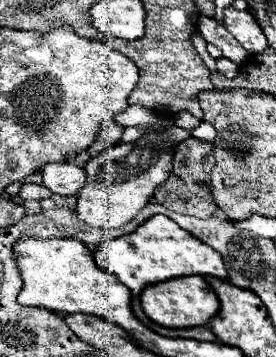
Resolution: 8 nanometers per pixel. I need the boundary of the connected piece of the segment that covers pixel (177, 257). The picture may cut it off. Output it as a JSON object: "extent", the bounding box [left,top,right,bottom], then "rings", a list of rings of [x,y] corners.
{"extent":[94,215,226,341],"rings":[[[154,215],[144,225],[136,227],[136,231],[100,243],[94,249],[94,261],[100,267],[104,267],[110,273],[114,273],[130,289],[134,315],[146,327],[150,327],[152,331],[156,331],[156,333],[160,333],[164,337],[190,337],[190,339],[200,339],[200,341],[216,341],[216,335],[208,327],[166,329],[166,327],[154,323],[152,319],[148,319],[144,315],[142,307],[140,307],[140,293],[142,293],[142,289],[146,285],[152,285],[152,283],[158,283],[158,281],[184,277],[184,275],[212,275],[212,277],[226,279],[226,267],[222,263],[220,253],[214,251],[212,247],[208,247],[206,243],[202,243],[200,239],[196,239],[194,235],[190,235],[188,231],[184,231],[182,227],[178,227],[172,219],[168,219],[164,215]]]}

